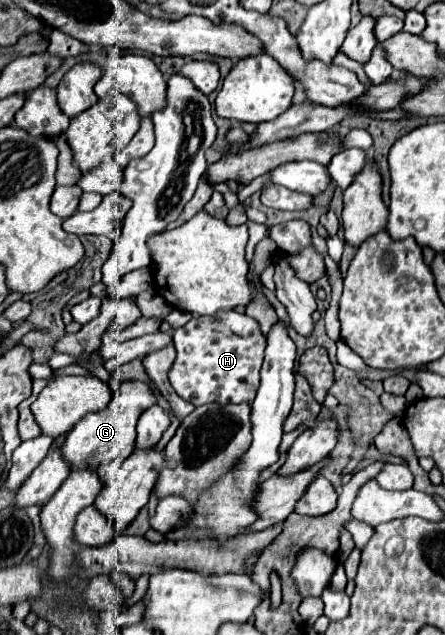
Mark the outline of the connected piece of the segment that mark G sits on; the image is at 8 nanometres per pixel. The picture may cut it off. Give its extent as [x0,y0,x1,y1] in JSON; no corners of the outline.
[61,376,157,469]

